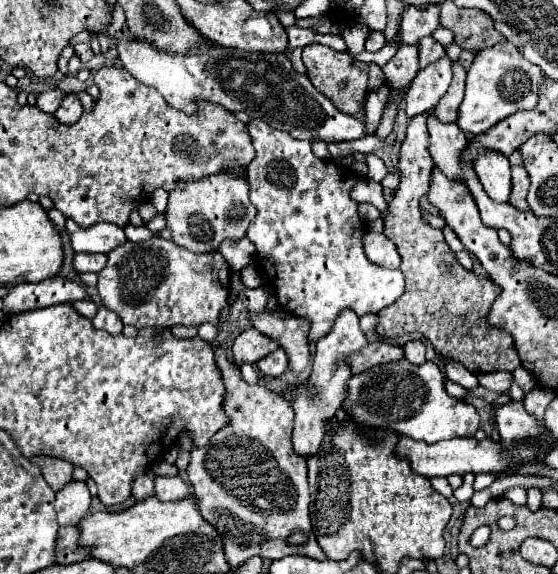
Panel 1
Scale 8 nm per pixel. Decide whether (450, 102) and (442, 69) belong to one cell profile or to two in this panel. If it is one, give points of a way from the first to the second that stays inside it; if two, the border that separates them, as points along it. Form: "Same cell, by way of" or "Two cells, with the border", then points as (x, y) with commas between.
Two cells, with the border (433, 112), (438, 101), (442, 99), (451, 85), (453, 61)

